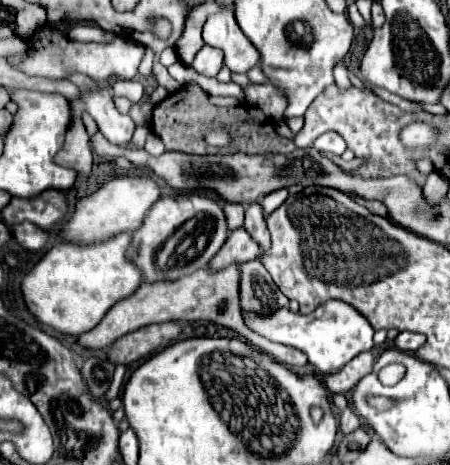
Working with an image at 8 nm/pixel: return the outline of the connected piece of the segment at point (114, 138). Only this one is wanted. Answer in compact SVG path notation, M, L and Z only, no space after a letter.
M108 88L98 90L86 90L80 94L78 100L72 100L72 118L82 118L84 112L88 112L94 122L98 124L98 130L118 146L126 146L132 140L132 132L136 128L134 120L126 114L120 114L112 102L112 94Z

